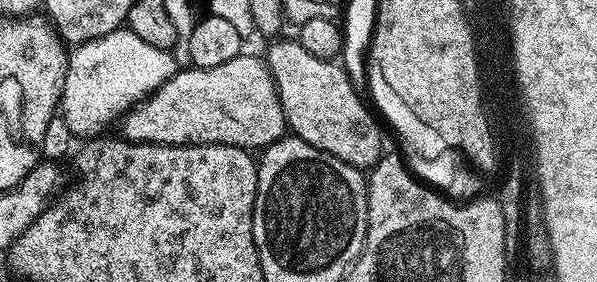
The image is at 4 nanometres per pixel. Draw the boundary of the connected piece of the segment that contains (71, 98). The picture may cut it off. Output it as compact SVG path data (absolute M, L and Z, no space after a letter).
M119 29L98 39L90 39L87 43L77 44L68 55L66 80L60 100L60 116L71 136L97 136L105 123L125 116L131 107L145 101L179 70L180 63L172 56L170 51L156 49L156 45L140 41L140 37L128 29Z

